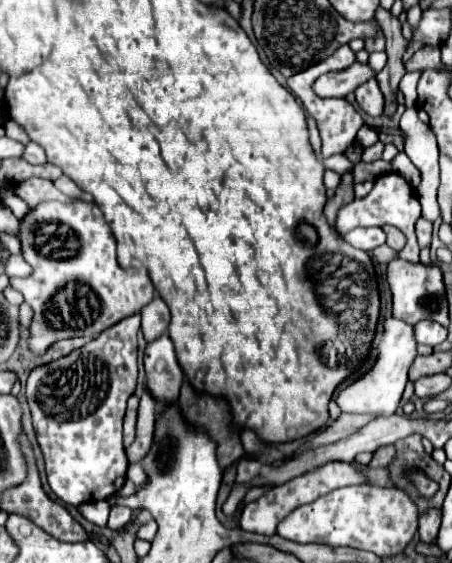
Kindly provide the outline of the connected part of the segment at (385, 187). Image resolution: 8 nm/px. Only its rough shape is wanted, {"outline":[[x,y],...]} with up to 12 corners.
{"outline":[[401,175],[377,177],[371,193],[343,207],[338,233],[393,225],[407,237],[397,259],[417,263],[421,203]]}

